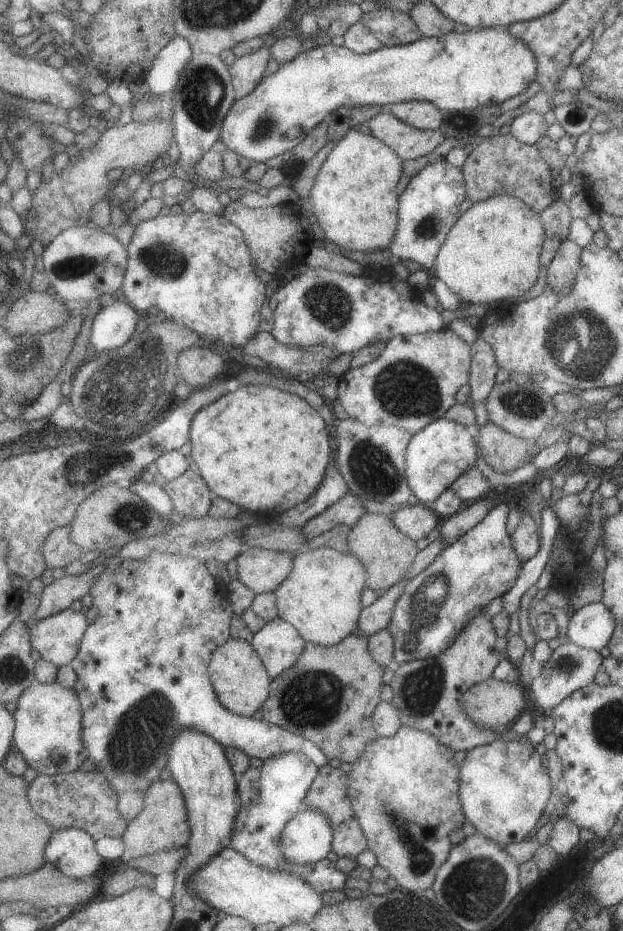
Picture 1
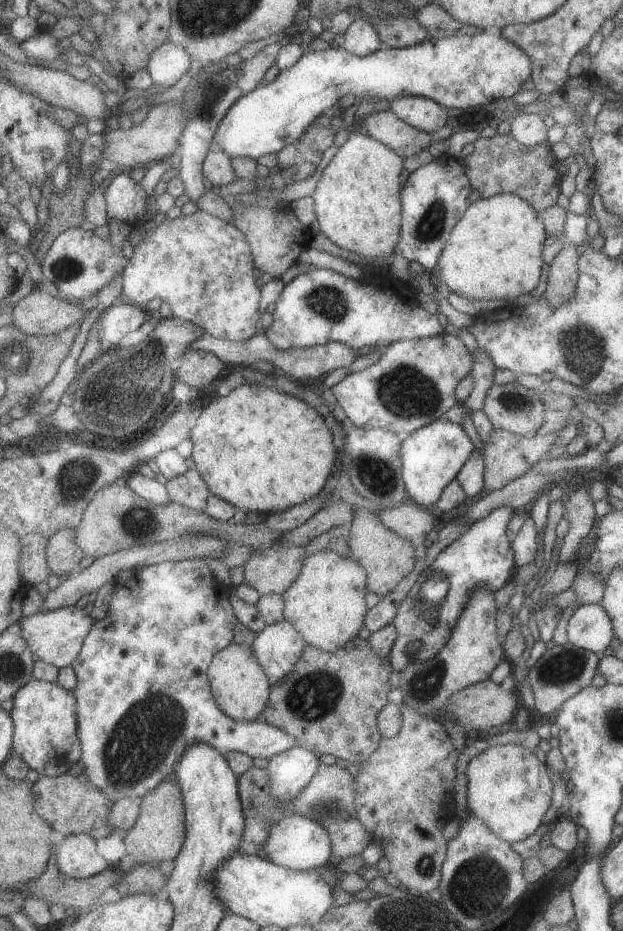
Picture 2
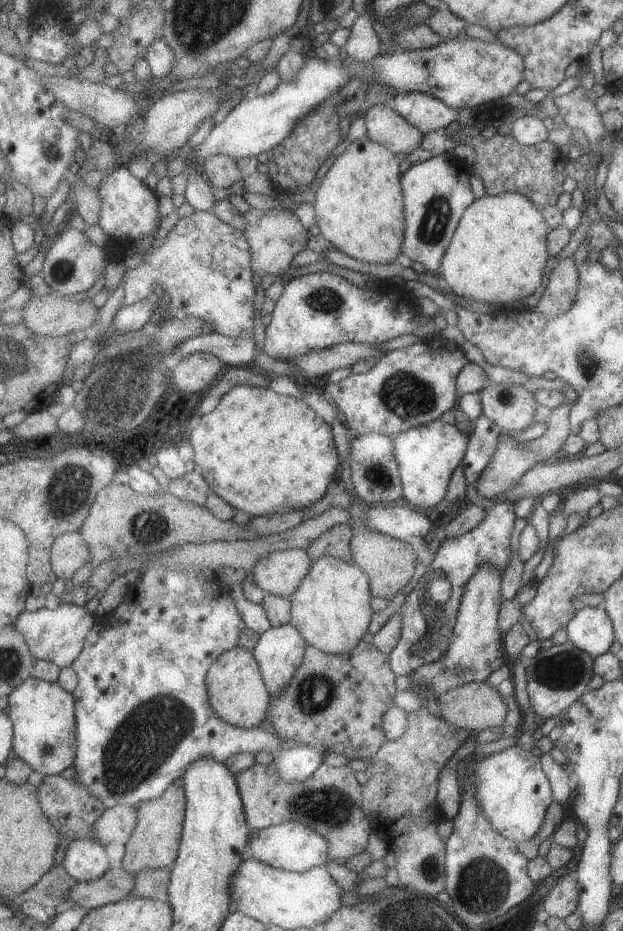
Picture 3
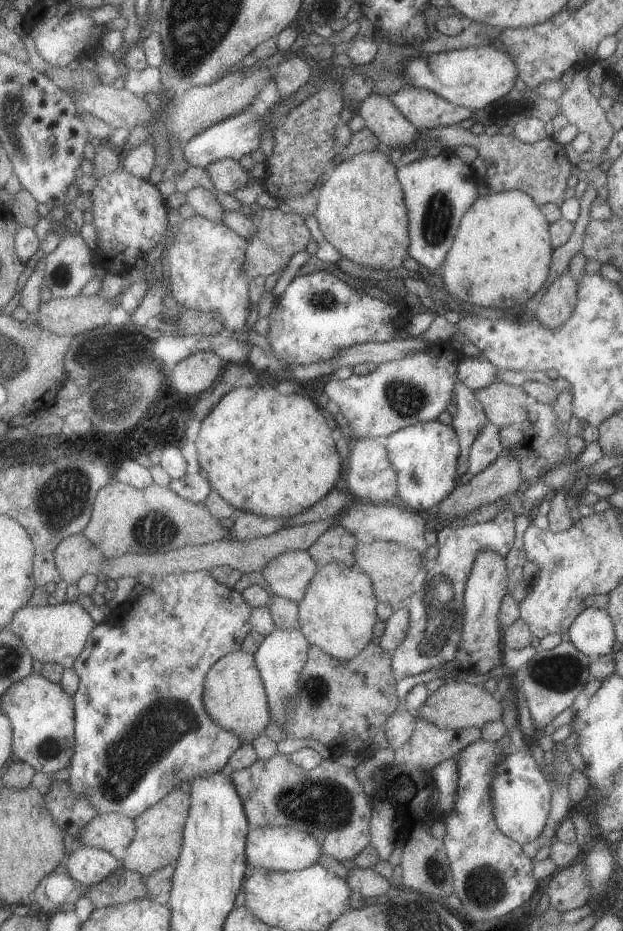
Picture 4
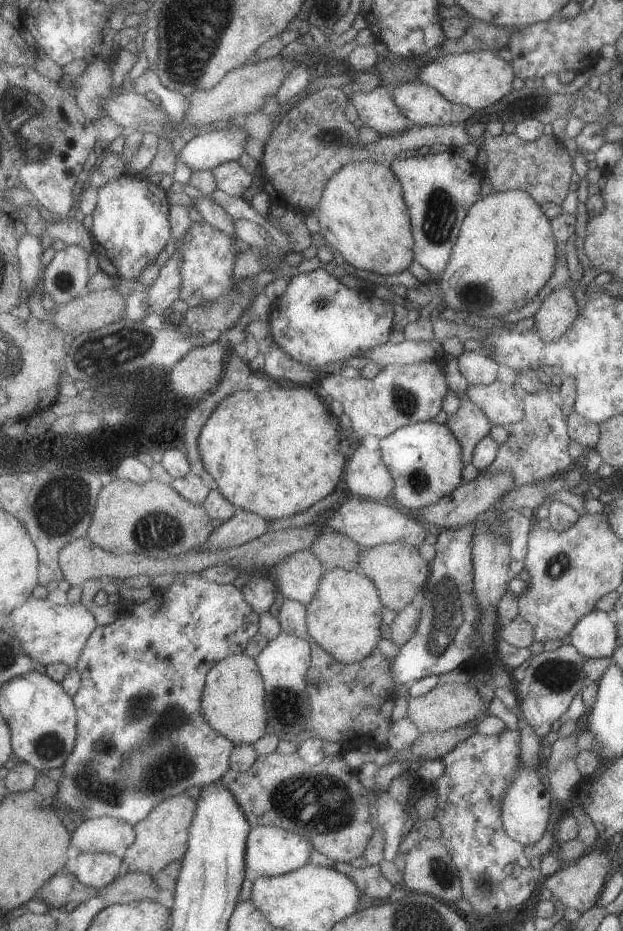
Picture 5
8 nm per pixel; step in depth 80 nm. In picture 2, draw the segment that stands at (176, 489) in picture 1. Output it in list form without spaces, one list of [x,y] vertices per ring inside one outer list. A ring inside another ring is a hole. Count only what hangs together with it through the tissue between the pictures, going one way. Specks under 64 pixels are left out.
[[[188,468],[183,474],[168,480],[165,486],[169,500],[196,511],[203,511],[206,507],[208,486],[195,468]]]

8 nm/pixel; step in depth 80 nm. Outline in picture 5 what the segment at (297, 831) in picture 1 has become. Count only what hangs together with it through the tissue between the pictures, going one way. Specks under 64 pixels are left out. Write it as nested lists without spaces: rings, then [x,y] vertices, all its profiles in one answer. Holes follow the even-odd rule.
[[[257,825],[246,834],[245,868],[259,877],[287,874],[306,865],[311,851],[311,843],[305,837],[271,825]]]

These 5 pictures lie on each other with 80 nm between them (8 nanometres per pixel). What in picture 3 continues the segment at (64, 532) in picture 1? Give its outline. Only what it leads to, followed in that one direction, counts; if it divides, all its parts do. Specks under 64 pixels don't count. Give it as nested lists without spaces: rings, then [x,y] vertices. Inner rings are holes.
[[[81,531],[56,538],[52,548],[52,565],[59,578],[71,580],[87,562],[92,562],[92,552]]]

